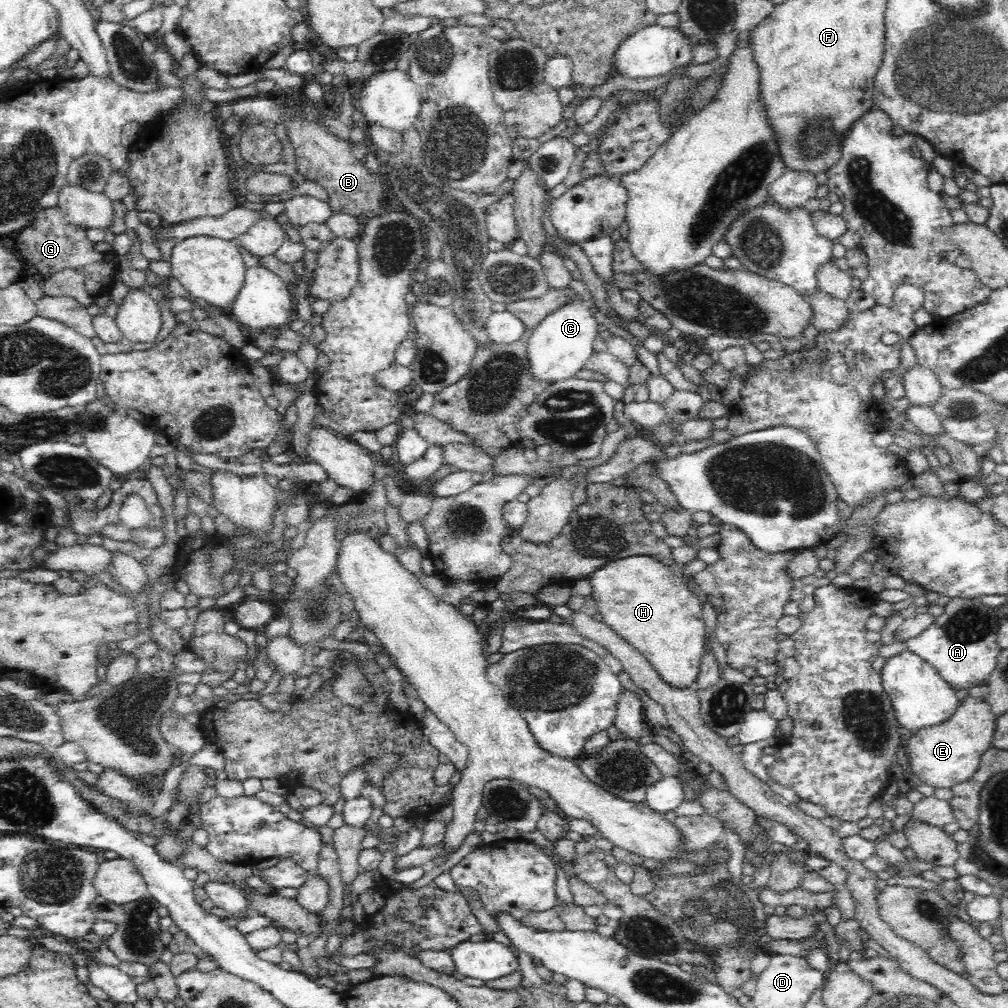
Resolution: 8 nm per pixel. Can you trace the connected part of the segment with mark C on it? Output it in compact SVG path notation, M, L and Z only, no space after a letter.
M578 295L554 312L548 313L538 326L531 329L531 335L527 340L527 359L531 363L532 377L554 384L576 377L576 374L585 367L587 360L595 351L592 342L599 333L597 329L599 324L589 305Z

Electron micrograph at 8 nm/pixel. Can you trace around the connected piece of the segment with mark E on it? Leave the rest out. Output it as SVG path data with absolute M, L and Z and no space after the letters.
M968 696L960 701L948 720L911 733L905 748L908 765L922 782L934 788L951 789L954 784L968 780L978 770L984 752L993 747L992 736L996 732L997 719L985 698Z

